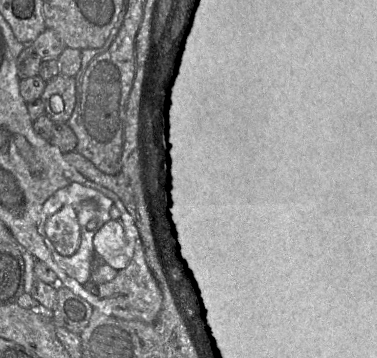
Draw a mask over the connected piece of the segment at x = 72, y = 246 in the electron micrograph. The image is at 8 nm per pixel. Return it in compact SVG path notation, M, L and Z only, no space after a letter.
M63 207L50 216L45 233L55 250L63 256L73 255L80 245L80 226L74 207Z

